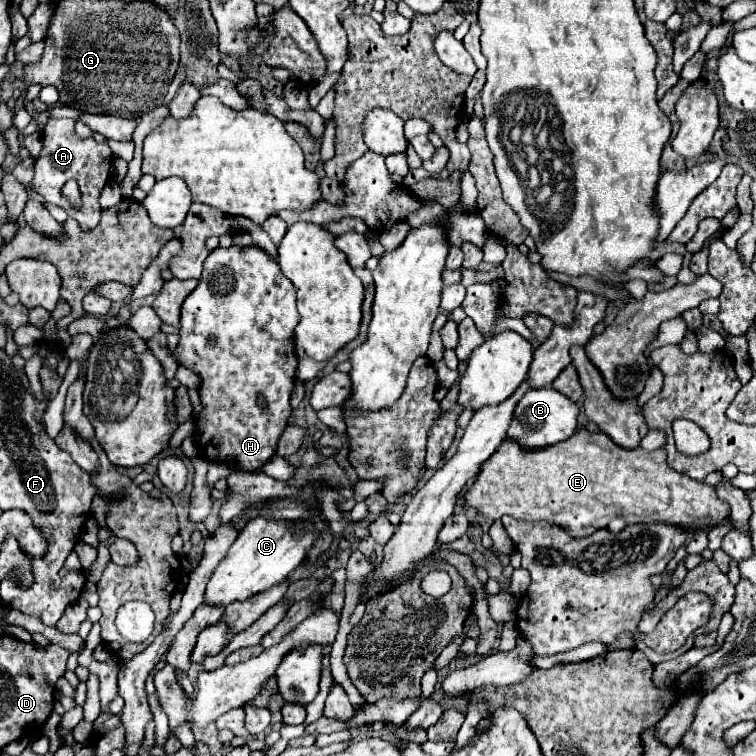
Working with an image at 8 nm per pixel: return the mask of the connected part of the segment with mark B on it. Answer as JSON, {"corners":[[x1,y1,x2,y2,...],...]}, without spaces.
{"corners":[[555,388,529,390,517,404,511,426,507,430,507,438,517,440,523,448,541,448,567,440,577,430,577,414,579,406,571,402,567,396,561,396]]}

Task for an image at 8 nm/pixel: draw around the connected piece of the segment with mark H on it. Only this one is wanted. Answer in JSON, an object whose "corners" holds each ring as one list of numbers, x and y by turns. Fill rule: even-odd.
{"corners":[[229,246,215,248,205,264,199,286,187,296,181,308,181,340,173,356,181,366,193,368,201,374,201,402,205,406,201,418,197,420,197,446,199,454,211,456,207,460,235,462,241,470,257,472,261,470,271,456,277,452,279,436,287,428,291,416,289,394,295,382,295,342,293,330,299,322,299,312,295,306,293,282,281,272,281,266,259,246],[207,336,217,336,217,344,209,346],[257,394,263,394,267,400,267,410,261,410,257,404]]}

